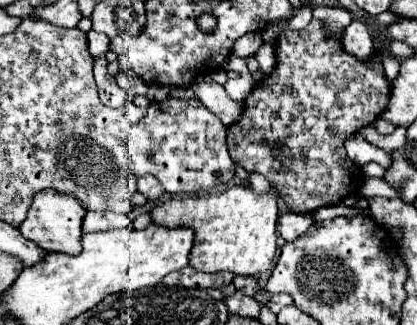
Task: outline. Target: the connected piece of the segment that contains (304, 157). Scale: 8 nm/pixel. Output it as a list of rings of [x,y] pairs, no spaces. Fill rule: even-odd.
[[[310,21],[308,27],[300,29],[300,31],[288,31],[284,29],[278,37],[278,43],[276,43],[276,69],[272,75],[268,75],[268,79],[260,81],[256,85],[256,89],[246,97],[244,101],[244,115],[240,121],[236,121],[234,125],[228,127],[228,149],[230,149],[230,155],[232,155],[232,161],[240,163],[246,171],[250,173],[260,173],[264,175],[270,183],[276,185],[276,189],[280,191],[282,199],[286,201],[288,209],[290,211],[296,211],[296,213],[308,213],[308,211],[316,211],[320,207],[326,207],[326,205],[336,205],[336,203],[342,203],[346,197],[354,195],[354,191],[362,185],[364,181],[364,173],[360,171],[358,165],[354,165],[350,161],[350,157],[346,155],[346,149],[344,149],[344,141],[346,137],[358,133],[364,125],[372,125],[380,115],[382,111],[386,109],[388,105],[388,99],[390,99],[390,81],[386,79],[384,75],[384,69],[382,69],[382,63],[380,63],[380,57],[376,55],[376,61],[378,63],[364,63],[364,61],[358,61],[356,57],[348,55],[344,49],[342,49],[342,43],[338,41],[342,37],[342,31],[334,31],[334,33],[328,33],[320,21]]]

